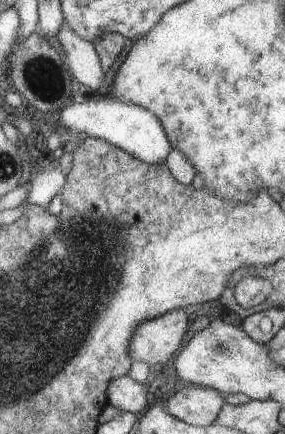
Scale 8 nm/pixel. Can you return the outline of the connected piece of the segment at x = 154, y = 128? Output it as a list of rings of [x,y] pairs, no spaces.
[[[110,96],[90,98],[88,102],[80,102],[80,104],[70,102],[66,108],[58,112],[58,122],[62,130],[74,130],[74,134],[86,134],[86,136],[106,140],[150,166],[162,164],[168,152],[172,150],[172,144],[168,142],[168,134],[162,128],[162,122],[150,110],[136,104],[112,100]]]

